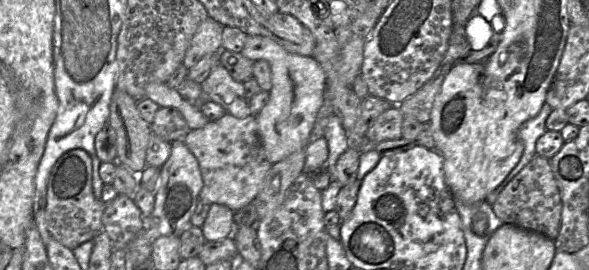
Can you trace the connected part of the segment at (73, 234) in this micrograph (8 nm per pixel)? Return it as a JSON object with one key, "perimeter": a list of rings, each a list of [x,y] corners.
{"perimeter":[[[73,149],[62,155],[52,167],[47,184],[46,221],[52,238],[74,250],[93,240],[103,230],[105,204],[93,193],[91,157],[83,149]]]}

